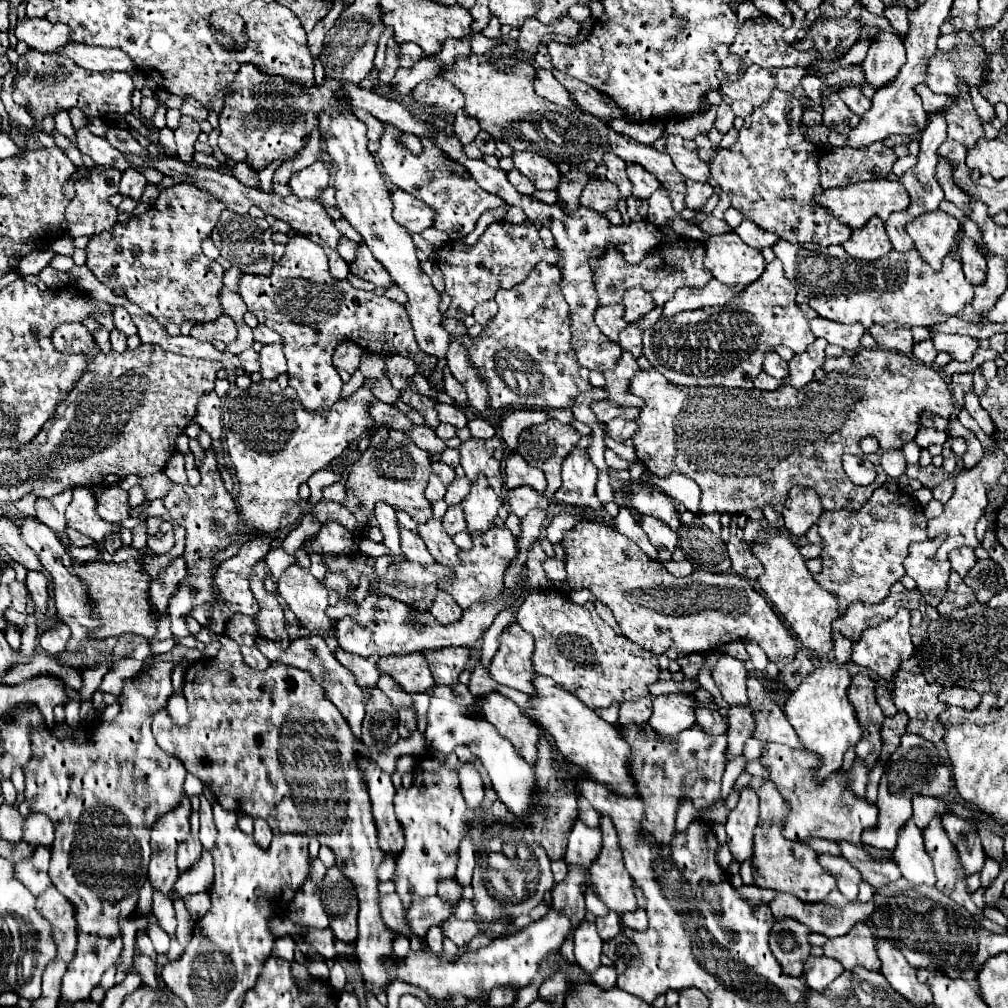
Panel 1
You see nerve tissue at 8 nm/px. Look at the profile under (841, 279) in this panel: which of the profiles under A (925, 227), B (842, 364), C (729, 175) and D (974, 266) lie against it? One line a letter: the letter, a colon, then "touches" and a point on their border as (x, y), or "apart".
A: touches (928, 262)
B: apart
C: touches (809, 242)
D: touches (965, 276)

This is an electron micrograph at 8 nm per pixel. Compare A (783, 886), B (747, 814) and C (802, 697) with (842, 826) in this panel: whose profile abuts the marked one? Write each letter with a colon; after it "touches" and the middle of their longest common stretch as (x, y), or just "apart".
A: touches (785, 815)
B: apart
C: touches (825, 779)

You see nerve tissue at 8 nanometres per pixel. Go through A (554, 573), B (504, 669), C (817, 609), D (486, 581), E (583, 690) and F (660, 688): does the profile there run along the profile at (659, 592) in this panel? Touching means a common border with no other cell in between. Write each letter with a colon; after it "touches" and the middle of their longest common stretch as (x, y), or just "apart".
A: touches (565, 569)
B: apart
C: touches (781, 618)
D: apart
E: touches (638, 645)
F: apart

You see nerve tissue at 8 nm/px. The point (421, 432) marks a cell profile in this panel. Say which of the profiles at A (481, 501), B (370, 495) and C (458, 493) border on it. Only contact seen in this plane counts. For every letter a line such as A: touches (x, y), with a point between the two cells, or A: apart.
A: apart
B: touches (414, 442)
C: apart

